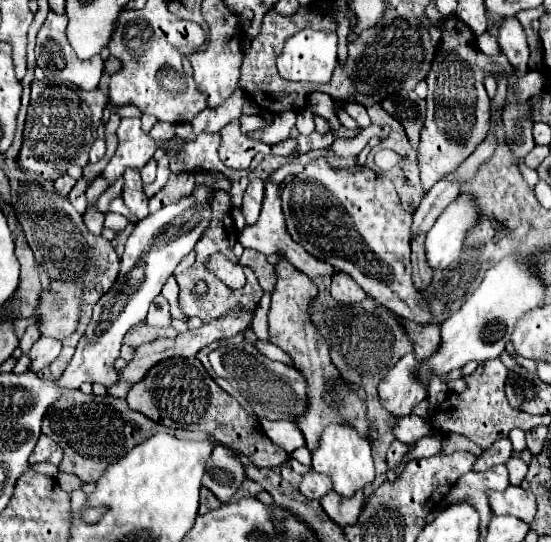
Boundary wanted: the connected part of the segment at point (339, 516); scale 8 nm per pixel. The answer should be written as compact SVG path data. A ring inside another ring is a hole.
M334 490L328 492L320 504L324 506L326 514L340 526L348 526L354 524L358 520L358 514L364 506L364 494L362 490L356 492L352 498L340 498L340 494L336 494Z

